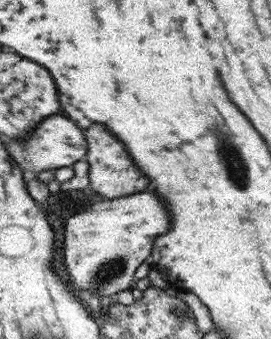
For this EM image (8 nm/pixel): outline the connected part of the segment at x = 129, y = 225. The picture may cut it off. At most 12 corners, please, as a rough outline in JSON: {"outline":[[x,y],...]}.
{"outline":[[153,190],[67,218],[61,266],[72,290],[132,289],[169,231]]}

